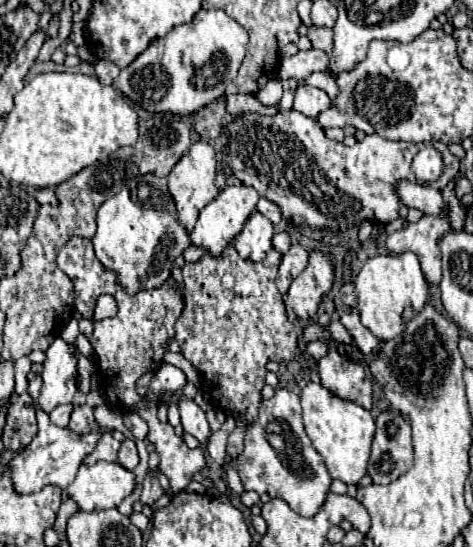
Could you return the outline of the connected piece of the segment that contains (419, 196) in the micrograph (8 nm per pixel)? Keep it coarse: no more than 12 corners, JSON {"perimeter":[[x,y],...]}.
{"perimeter":[[397,181],[395,193],[405,207],[441,213],[441,191]]}

